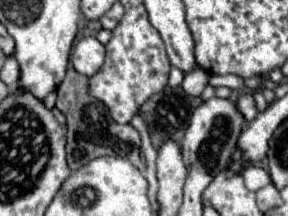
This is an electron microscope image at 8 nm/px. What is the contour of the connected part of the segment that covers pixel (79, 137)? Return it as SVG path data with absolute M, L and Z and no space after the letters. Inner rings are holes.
M69 68L65 80L57 88L57 104L55 104L67 118L67 164L71 170L79 170L87 162L99 156L119 156L123 158L123 144L125 144L125 158L135 164L141 172L145 170L145 160L141 154L141 140L139 132L129 124L117 124L107 106L89 94L89 76L77 74L77 70Z

